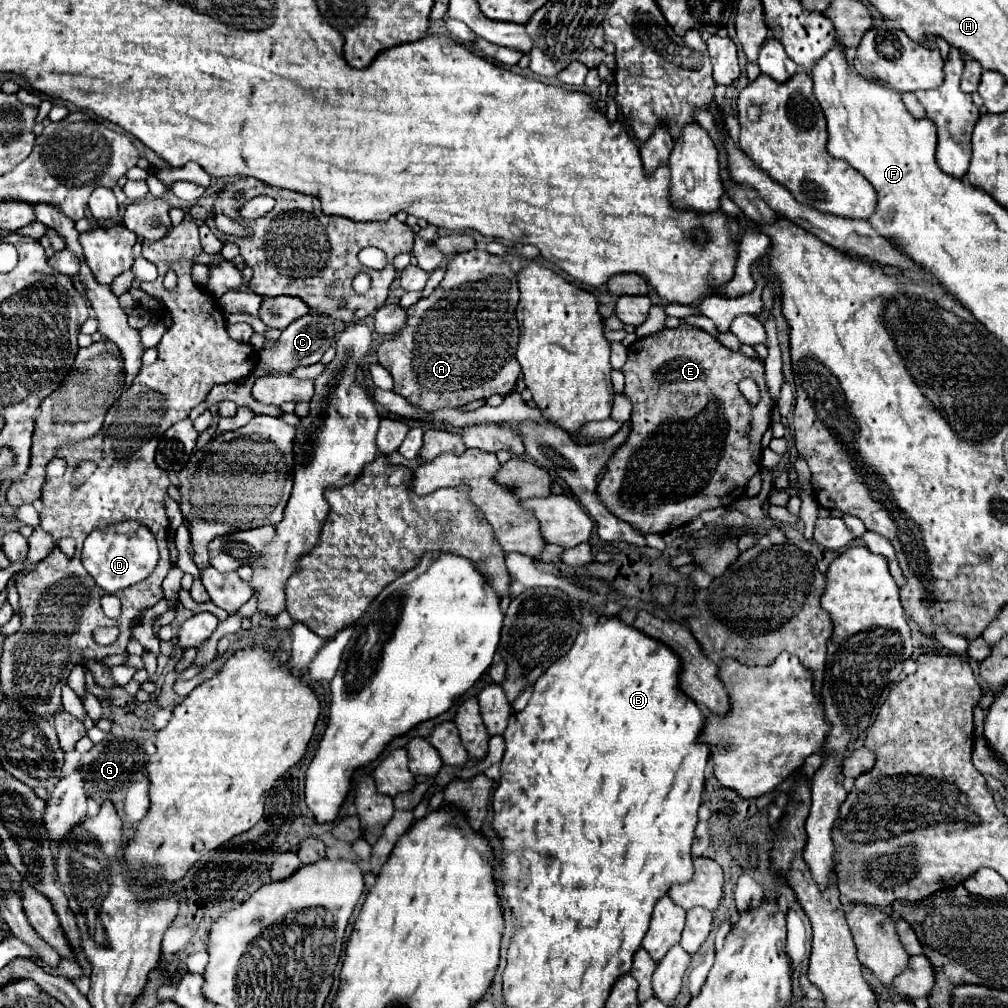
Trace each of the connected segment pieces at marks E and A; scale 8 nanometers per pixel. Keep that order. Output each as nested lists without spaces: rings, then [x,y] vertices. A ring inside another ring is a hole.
[[[682,325],[664,329],[660,335],[640,337],[632,343],[622,373],[626,377],[624,395],[632,403],[632,431],[624,445],[610,457],[606,473],[598,483],[596,491],[604,505],[642,533],[670,533],[706,509],[726,507],[740,499],[748,479],[760,471],[760,439],[772,423],[772,399],[764,381],[764,365],[758,359],[732,353],[704,329]],[[744,377],[754,379],[760,387],[760,401],[756,405],[750,405],[738,389]]]
[[[480,249],[458,253],[450,261],[444,279],[434,293],[408,309],[408,329],[376,349],[380,365],[394,379],[394,393],[406,397],[424,411],[460,407],[478,399],[488,399],[490,395],[510,395],[516,389],[516,379],[520,375],[520,363],[516,361],[518,323],[514,317],[518,283],[514,275],[510,265],[498,255]]]

